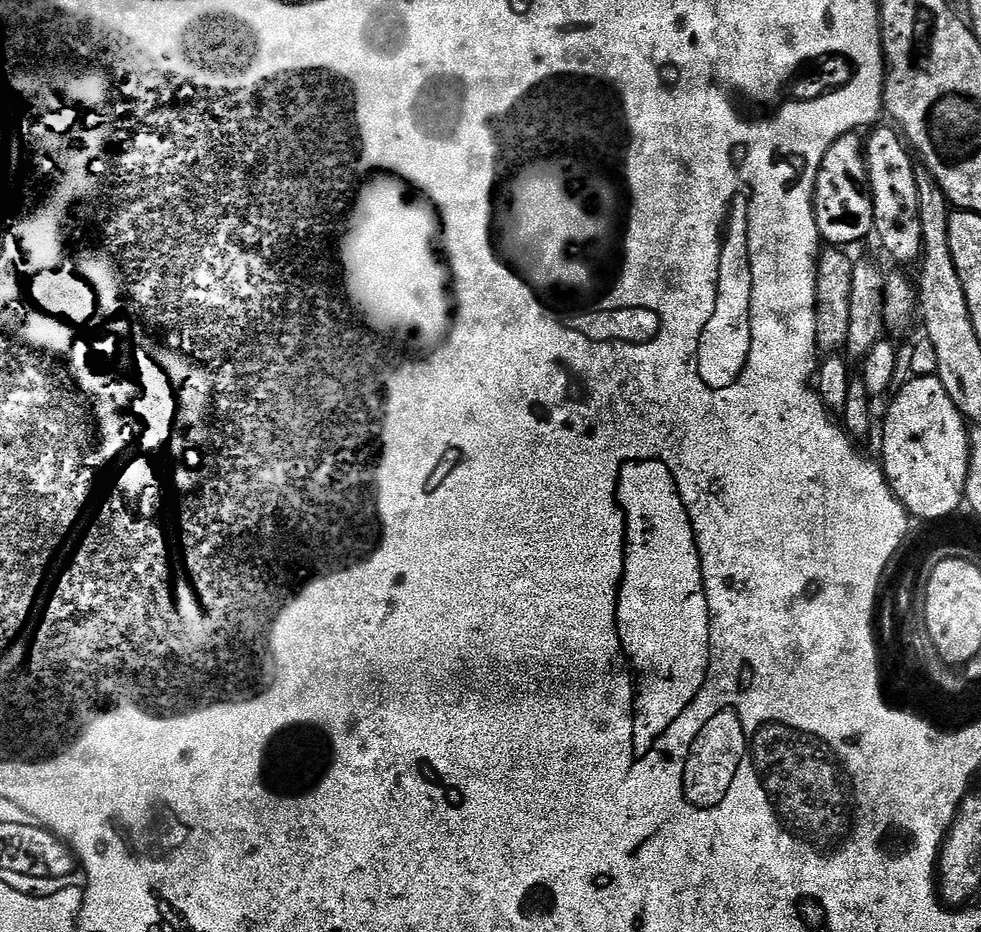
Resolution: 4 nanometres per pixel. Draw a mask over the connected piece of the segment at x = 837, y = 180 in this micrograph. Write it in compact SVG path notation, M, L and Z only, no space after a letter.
M856 132L839 136L826 150L822 166L818 170L812 205L816 225L820 227L820 239L828 244L856 244L873 235L875 207L869 191L868 165L865 163L865 141Z

